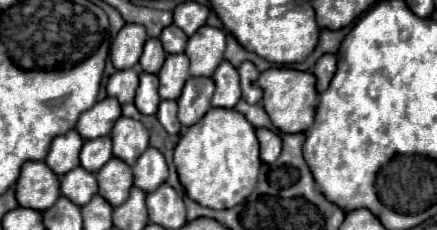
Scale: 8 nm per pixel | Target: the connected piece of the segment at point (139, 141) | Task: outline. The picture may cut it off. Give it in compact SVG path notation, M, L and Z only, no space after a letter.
M121 116L111 130L111 140L113 140L113 156L133 166L149 146L149 132L139 120Z

